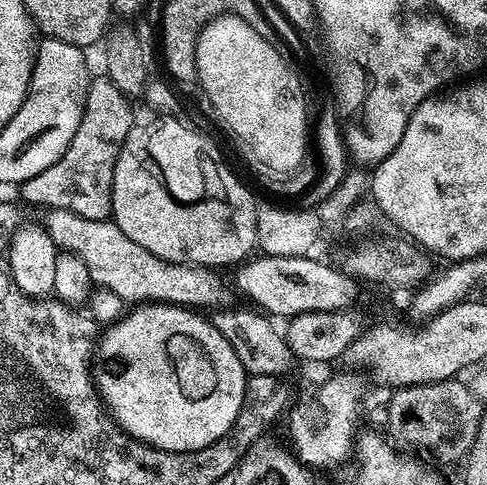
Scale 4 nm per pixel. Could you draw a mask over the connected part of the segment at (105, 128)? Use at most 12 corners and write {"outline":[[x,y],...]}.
{"outline":[[106,74],[49,170],[18,185],[42,210],[108,219],[129,98]]}

